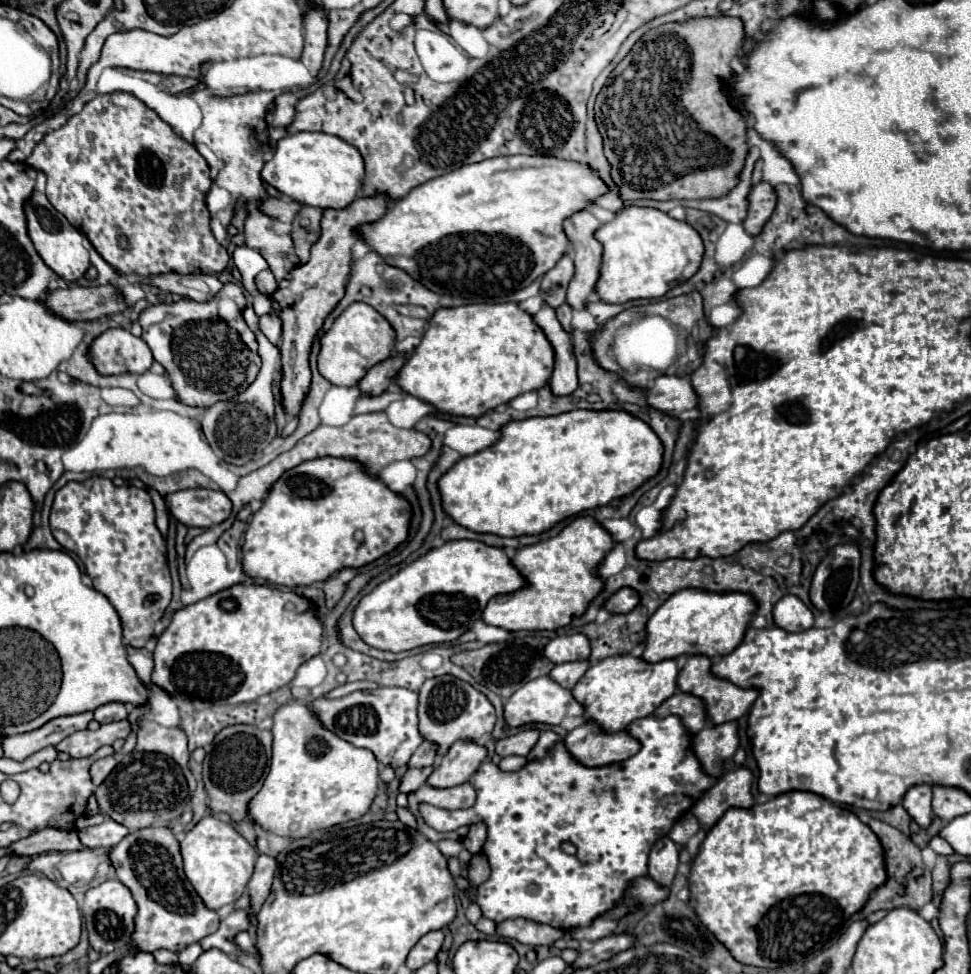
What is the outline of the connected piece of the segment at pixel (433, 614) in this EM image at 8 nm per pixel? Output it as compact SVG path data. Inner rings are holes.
M447 541L441 547L431 549L417 561L405 565L399 573L379 583L371 593L363 595L359 605L353 611L353 627L367 645L383 651L395 651L395 653L409 651L423 645L451 643L461 633L471 629L475 621L481 619L481 611L485 609L491 597L513 593L523 585L525 585L525 579L511 565L503 549L489 547L479 541Z

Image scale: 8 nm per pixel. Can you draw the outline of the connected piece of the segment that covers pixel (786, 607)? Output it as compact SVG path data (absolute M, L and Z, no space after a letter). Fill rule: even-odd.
M785 595L773 609L775 623L785 631L805 631L813 627L811 609L795 595Z

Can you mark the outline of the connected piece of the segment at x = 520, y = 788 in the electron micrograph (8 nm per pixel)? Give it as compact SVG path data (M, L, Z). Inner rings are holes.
M669 715L669 717L663 717L663 719L655 719L655 717L643 717L643 719L637 719L631 723L631 735L641 743L641 749L639 753L635 753L633 757L621 761L621 763L611 763L611 765L603 765L603 767L585 767L583 763L579 761L573 761L573 755L567 751L563 739L559 739L543 759L533 759L533 761L527 761L527 765L519 771L513 771L513 773L505 773L501 771L493 761L483 761L479 765L479 769L475 771L475 775L469 779L471 785L475 787L477 791L477 801L473 807L469 809L461 809L461 811L445 811L445 809L437 809L433 805L427 805L427 803L421 803L419 805L419 813L421 817L425 819L427 825L431 825L433 829L437 831L455 831L463 825L473 825L473 823L479 823L483 821L487 825L487 841L485 841L485 855L489 857L489 865L491 865L491 877L477 887L477 905L481 907L481 913L483 917L495 921L497 925L505 919L517 919L517 917L523 917L523 919L529 919L529 921L535 921L535 923L545 923L545 925L551 925L551 927L557 927L557 929L573 929L573 927L585 927L589 925L595 917L599 917L601 913L609 911L621 897L623 897L623 891L627 887L627 883L635 877L643 877L647 875L647 857L649 857L649 851L653 847L653 843L667 835L671 831L671 827L677 823L677 819L687 813L695 801L707 791L711 789L719 779L717 777L709 777L705 771L703 771L703 765L699 763L695 751L693 751L693 743L691 743L691 735L689 731L685 729L685 725L681 723L681 719L677 715ZM563 841L571 841L575 847L577 847L577 853L575 855L567 855L561 851L561 843Z

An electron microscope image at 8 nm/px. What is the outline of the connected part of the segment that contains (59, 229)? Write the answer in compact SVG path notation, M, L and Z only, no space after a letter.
M37 189L33 191L31 199L27 199L27 203L23 205L23 211L27 215L29 237L37 249L39 257L45 261L45 265L49 269L53 269L65 281L77 281L79 277L83 277L83 273L91 265L89 253L83 247L83 235L61 213L57 213L51 207L51 203L47 201L47 197L43 193L39 193Z

